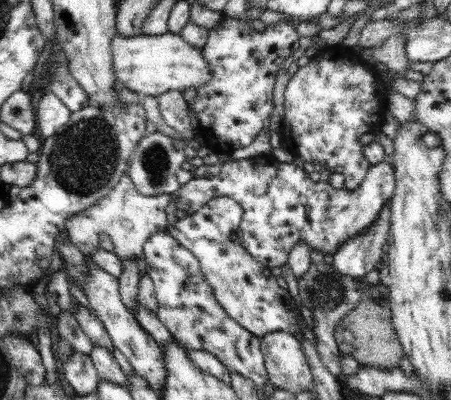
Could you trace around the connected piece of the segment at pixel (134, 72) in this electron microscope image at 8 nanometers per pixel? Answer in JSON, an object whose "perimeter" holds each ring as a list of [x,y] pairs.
{"perimeter":[[[168,31],[162,35],[143,34],[128,39],[114,35],[111,48],[117,81],[142,97],[156,97],[166,91],[198,90],[208,86],[213,79],[214,69],[202,54],[203,47],[188,44],[181,34]]]}

